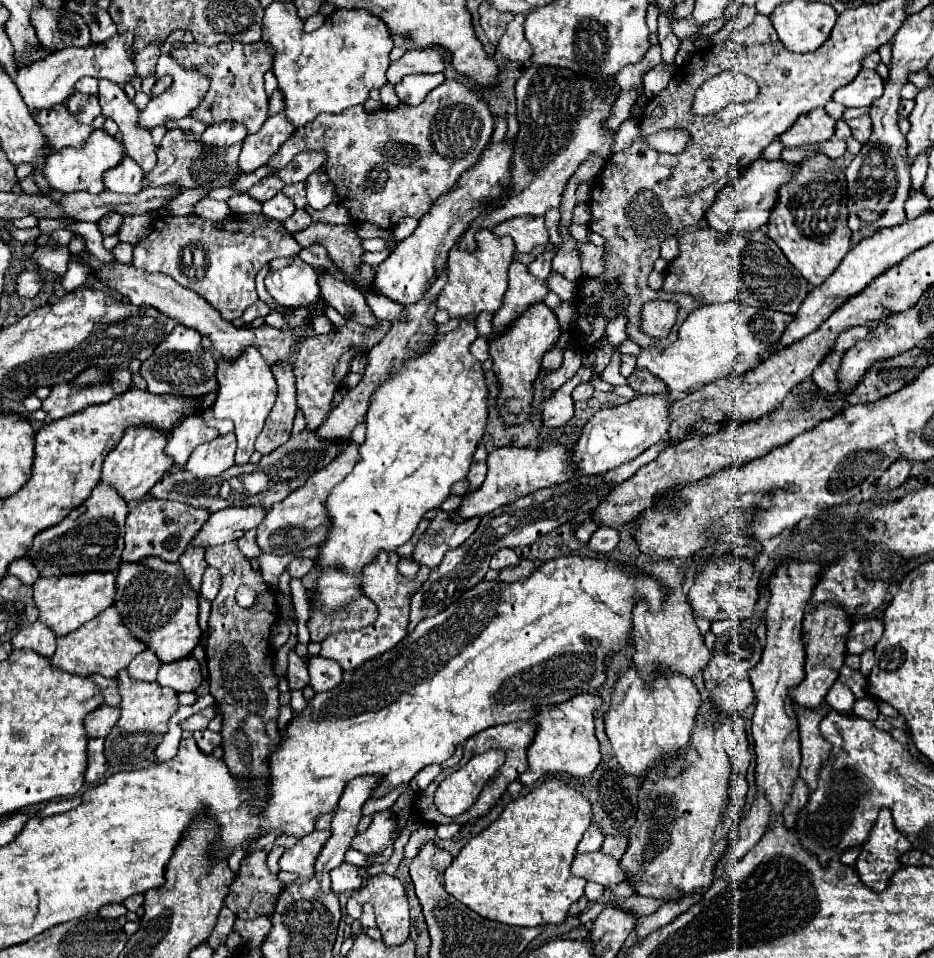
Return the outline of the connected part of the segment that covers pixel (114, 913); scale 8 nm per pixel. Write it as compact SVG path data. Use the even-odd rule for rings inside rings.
M116 903L116 905L106 905L106 907L102 907L100 911L100 917L122 917L122 915L126 915L126 907L122 905L122 903Z

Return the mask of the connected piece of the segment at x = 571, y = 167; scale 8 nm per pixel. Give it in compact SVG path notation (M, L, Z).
M530 67L524 71L516 83L516 115L520 121L520 131L516 135L512 183L518 185L518 191L512 191L510 199L502 207L478 217L462 235L458 243L460 249L474 249L474 233L478 229L492 229L504 219L516 215L540 217L548 209L560 209L568 179L576 173L580 163L594 151L604 159L610 157L614 133L606 131L602 127L602 121L608 119L610 105L616 101L620 89L614 83L608 99L598 99L596 91L598 87L594 81L578 77L568 69Z

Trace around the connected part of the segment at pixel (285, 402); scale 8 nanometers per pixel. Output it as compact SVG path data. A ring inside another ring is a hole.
M280 361L280 365L274 365L272 371L278 381L278 395L272 413L268 415L268 421L264 423L264 429L256 439L256 451L262 455L272 453L276 447L284 445L290 439L292 423L298 409L296 379L292 377L292 365L288 365L288 361Z

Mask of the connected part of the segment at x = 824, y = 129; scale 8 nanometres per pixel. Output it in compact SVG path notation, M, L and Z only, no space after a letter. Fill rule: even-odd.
M824 107L812 109L810 113L798 117L798 121L782 133L778 139L784 143L784 147L794 149L802 145L816 145L828 141L836 131L836 119L832 119Z

